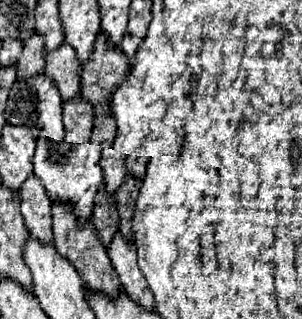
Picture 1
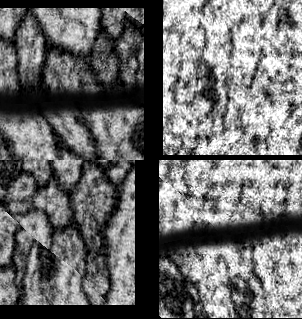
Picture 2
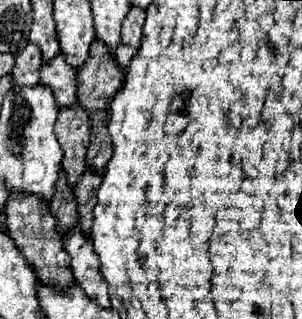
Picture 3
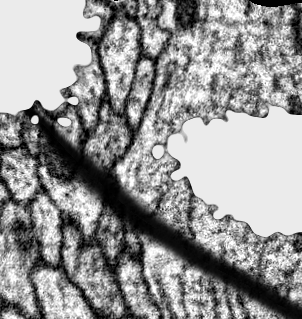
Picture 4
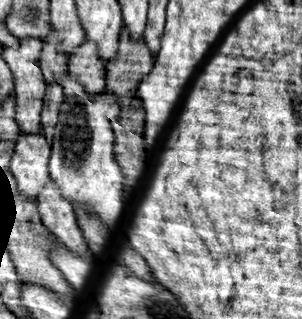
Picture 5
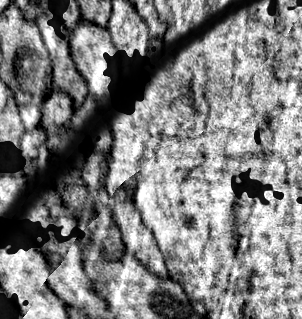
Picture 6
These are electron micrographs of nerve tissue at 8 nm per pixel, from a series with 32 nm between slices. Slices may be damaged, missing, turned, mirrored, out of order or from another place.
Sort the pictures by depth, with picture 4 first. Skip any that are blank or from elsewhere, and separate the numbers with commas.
4, 5, 1, 3, 2, 6

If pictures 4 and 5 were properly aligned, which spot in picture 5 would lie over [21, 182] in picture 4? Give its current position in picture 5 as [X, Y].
[31, 178]

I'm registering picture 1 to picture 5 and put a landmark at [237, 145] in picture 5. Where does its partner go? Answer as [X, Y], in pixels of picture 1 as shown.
[271, 204]

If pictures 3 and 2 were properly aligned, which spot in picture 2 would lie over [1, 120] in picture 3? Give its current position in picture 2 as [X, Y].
[29, 269]

